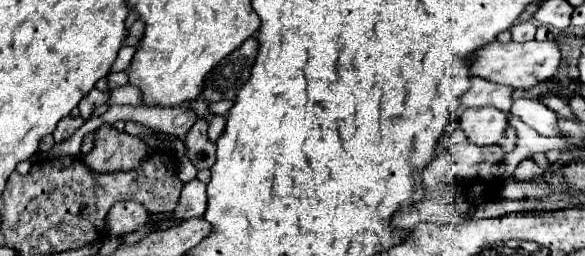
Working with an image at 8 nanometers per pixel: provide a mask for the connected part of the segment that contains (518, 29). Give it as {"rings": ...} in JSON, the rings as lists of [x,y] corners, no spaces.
{"rings":[[[520,22],[520,24],[512,26],[510,32],[512,32],[514,42],[526,42],[526,40],[534,40],[536,26],[532,22]]]}

